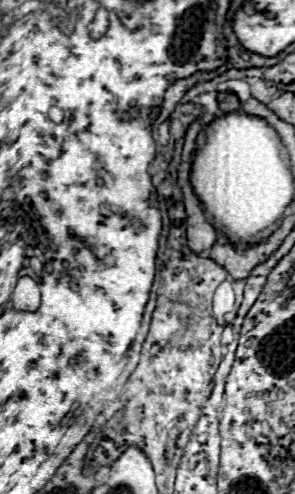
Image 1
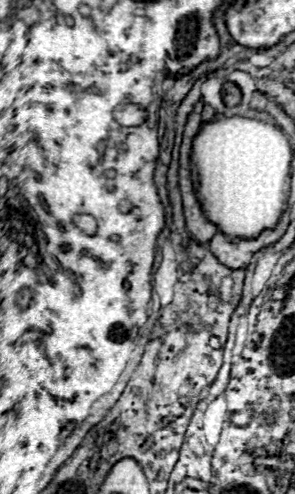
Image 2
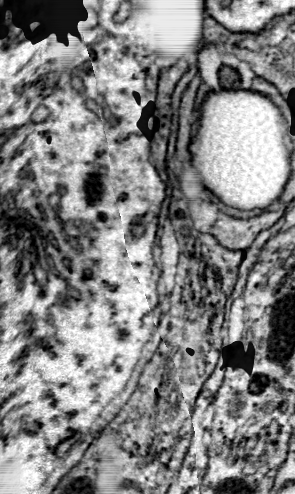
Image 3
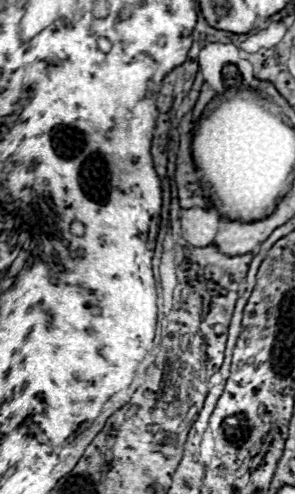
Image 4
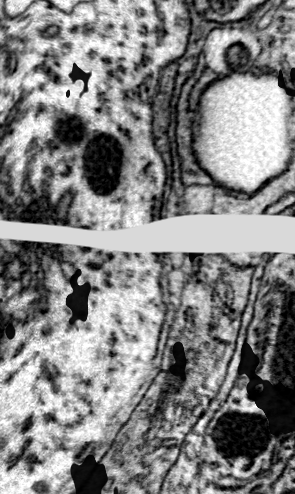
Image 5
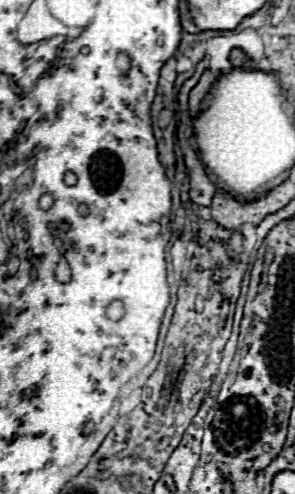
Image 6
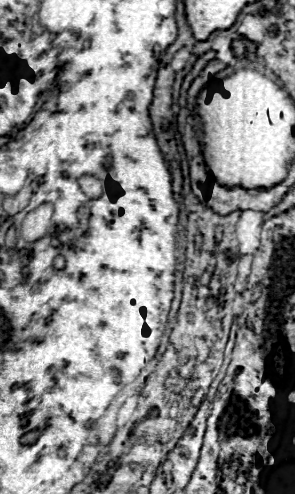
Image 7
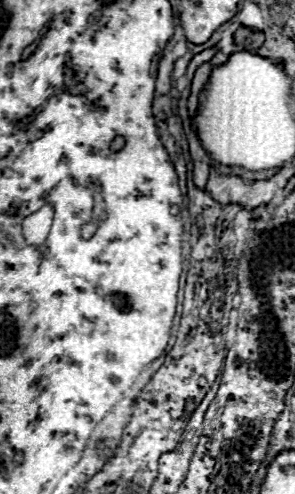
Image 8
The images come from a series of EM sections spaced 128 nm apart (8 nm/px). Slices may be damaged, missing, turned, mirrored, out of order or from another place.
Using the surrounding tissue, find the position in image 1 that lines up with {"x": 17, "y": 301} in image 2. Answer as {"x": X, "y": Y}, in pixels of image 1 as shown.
{"x": 17, "y": 299}

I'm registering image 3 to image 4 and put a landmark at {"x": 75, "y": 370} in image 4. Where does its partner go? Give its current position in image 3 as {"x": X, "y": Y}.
{"x": 76, "y": 376}

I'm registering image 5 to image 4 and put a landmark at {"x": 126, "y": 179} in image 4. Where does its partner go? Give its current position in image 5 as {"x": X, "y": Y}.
{"x": 130, "y": 165}

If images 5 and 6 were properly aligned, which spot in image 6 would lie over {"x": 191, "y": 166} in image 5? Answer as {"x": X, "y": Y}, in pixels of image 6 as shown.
{"x": 196, "y": 181}

